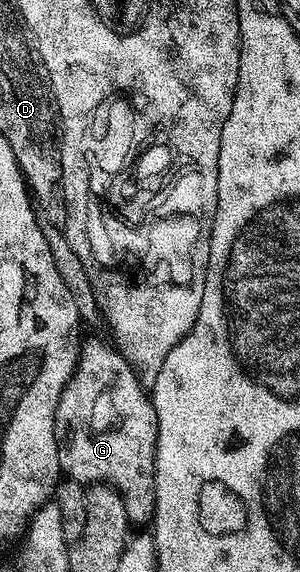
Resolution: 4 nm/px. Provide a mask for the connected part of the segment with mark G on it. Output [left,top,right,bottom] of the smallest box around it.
[55,339,157,524]

